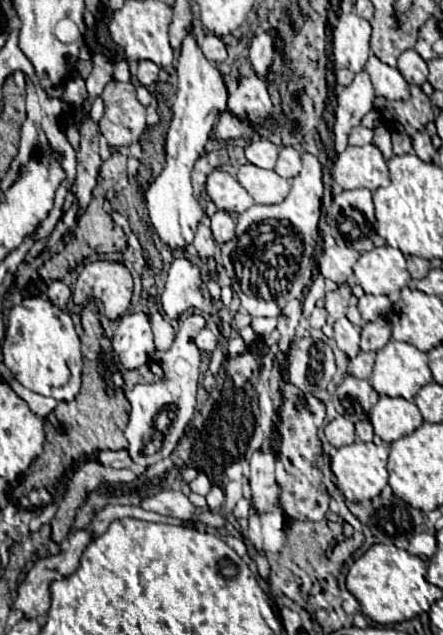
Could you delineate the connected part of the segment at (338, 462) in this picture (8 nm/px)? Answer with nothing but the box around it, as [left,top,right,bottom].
[323,441,388,501]

